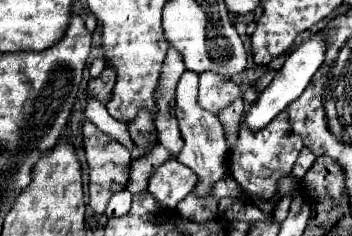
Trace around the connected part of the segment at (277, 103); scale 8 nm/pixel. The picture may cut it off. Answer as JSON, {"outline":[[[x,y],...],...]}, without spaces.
{"outline":[[[312,34],[312,36],[304,38],[304,40],[300,42],[300,46],[294,48],[294,50],[288,54],[284,66],[276,72],[274,80],[258,94],[256,102],[252,102],[252,104],[248,106],[248,110],[242,114],[240,122],[242,122],[246,128],[250,128],[250,130],[266,128],[272,118],[276,118],[290,102],[294,102],[294,100],[306,90],[310,78],[316,74],[316,70],[320,68],[322,60],[324,60],[324,40],[322,40],[318,34]]]}

